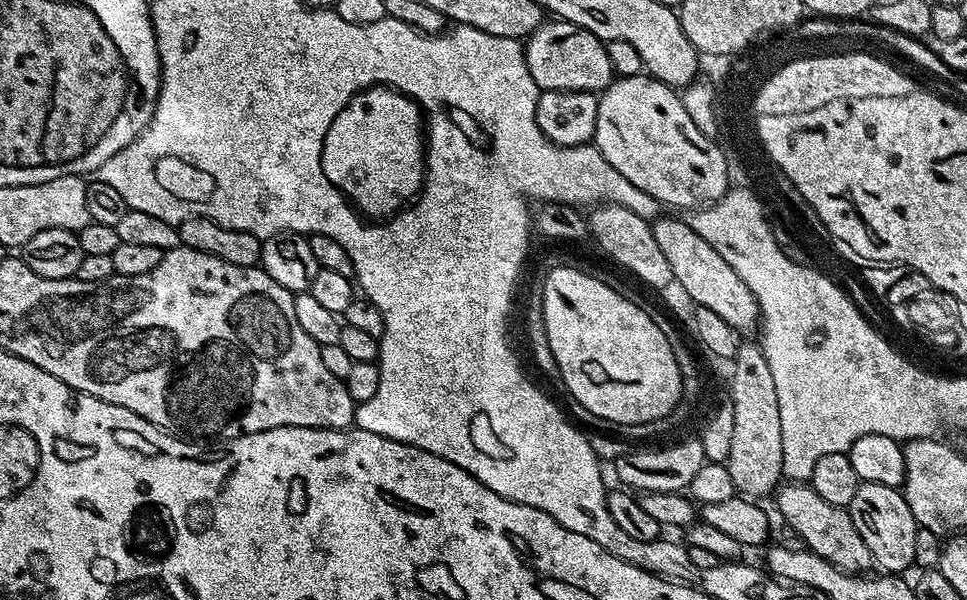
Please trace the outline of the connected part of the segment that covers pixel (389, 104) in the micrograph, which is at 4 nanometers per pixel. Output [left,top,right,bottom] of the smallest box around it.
[322,86,426,222]

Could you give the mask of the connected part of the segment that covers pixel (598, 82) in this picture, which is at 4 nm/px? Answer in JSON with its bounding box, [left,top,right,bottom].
[524,18,614,93]

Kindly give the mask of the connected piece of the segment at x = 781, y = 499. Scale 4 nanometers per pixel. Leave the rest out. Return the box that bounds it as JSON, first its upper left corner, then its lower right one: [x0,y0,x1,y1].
[774,482,873,574]

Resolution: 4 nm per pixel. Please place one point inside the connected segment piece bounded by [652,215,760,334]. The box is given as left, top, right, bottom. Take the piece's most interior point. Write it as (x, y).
(710, 280)

